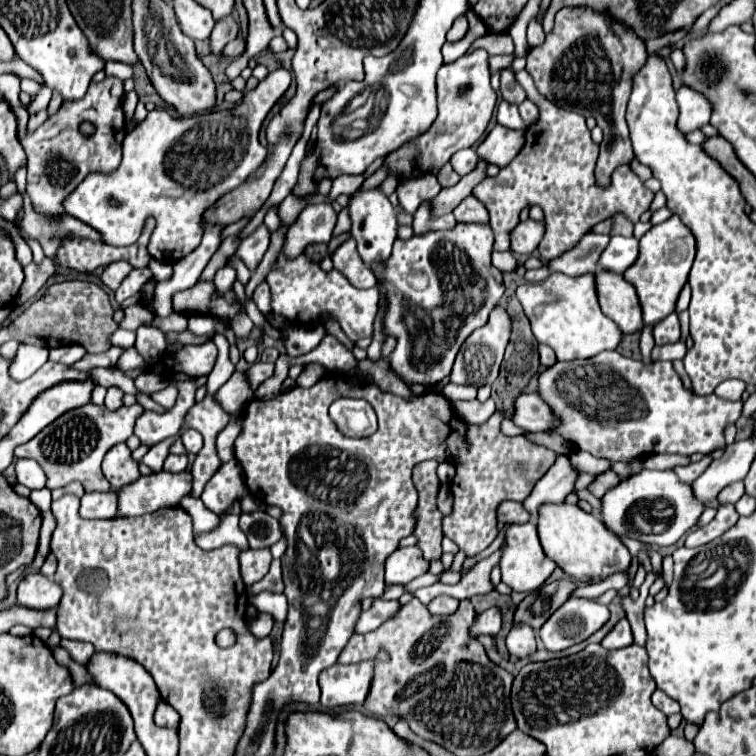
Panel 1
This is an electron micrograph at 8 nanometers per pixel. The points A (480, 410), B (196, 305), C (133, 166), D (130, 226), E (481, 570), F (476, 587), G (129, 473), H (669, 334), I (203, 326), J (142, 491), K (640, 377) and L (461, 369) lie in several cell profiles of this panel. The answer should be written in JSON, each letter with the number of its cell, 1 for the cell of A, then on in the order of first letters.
{"A":1,"B":2,"C":3,"D":3,"E":4,"F":4,"G":5,"H":6,"I":7,"J":8,"K":9,"L":10}

